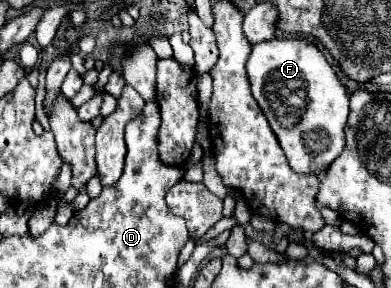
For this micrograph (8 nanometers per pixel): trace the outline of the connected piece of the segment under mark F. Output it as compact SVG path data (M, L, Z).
M306 38L266 40L252 46L246 72L252 84L252 94L288 156L292 170L300 174L326 172L344 150L350 98L322 50Z

